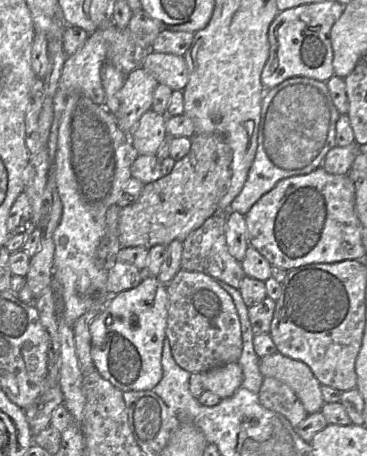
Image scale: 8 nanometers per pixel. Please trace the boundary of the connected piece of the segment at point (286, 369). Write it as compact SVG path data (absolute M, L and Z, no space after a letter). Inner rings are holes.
M277 351L260 358L259 368L264 377L273 377L287 384L308 414L321 411L325 403L321 393L322 385L304 362Z

